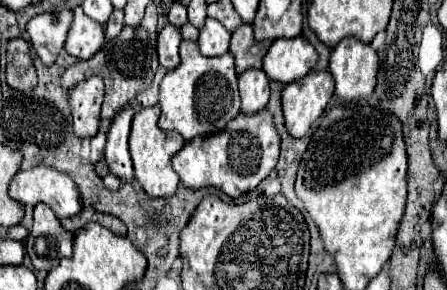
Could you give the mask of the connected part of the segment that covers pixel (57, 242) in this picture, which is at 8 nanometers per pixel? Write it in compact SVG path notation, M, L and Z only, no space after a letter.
M44 203L34 207L34 225L26 237L26 251L34 269L50 271L62 257L72 257L72 233L62 229L52 209Z

